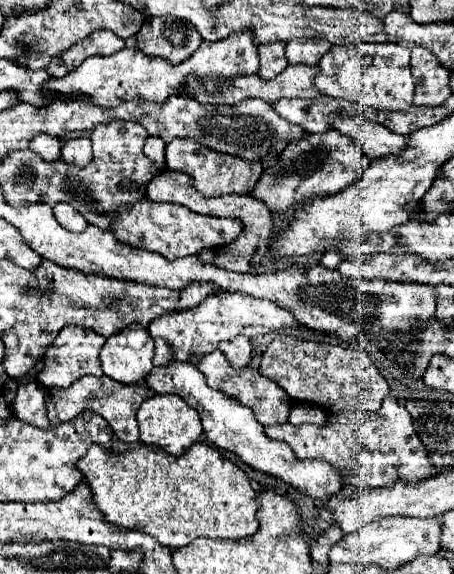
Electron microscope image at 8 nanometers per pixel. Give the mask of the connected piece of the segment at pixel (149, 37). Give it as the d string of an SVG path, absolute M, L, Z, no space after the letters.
M155 17L143 23L135 41L147 57L161 57L175 65L183 63L183 59L189 59L199 49L201 37L185 19Z

